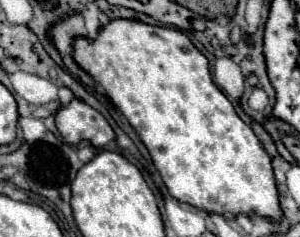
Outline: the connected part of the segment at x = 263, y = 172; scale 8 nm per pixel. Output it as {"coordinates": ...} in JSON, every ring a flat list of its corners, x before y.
{"coordinates":[[113,19,103,25,95,39,75,39,75,63,85,69,107,93,113,105,137,129,151,153,169,193,207,213,257,213,271,221,281,217,271,159,247,123,239,119,231,101,213,83,207,57,191,39,173,27,145,25,133,19]]}

